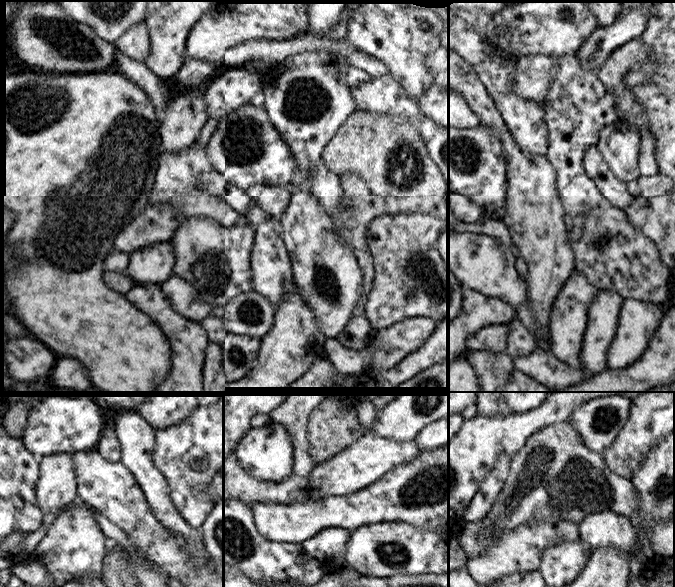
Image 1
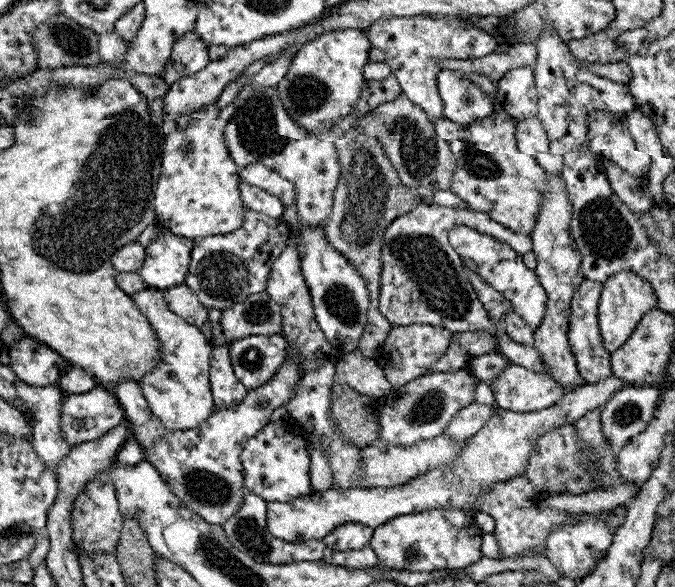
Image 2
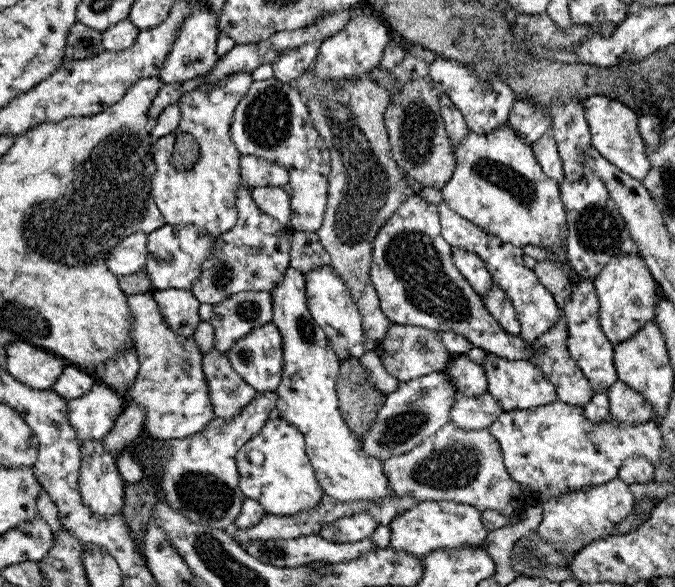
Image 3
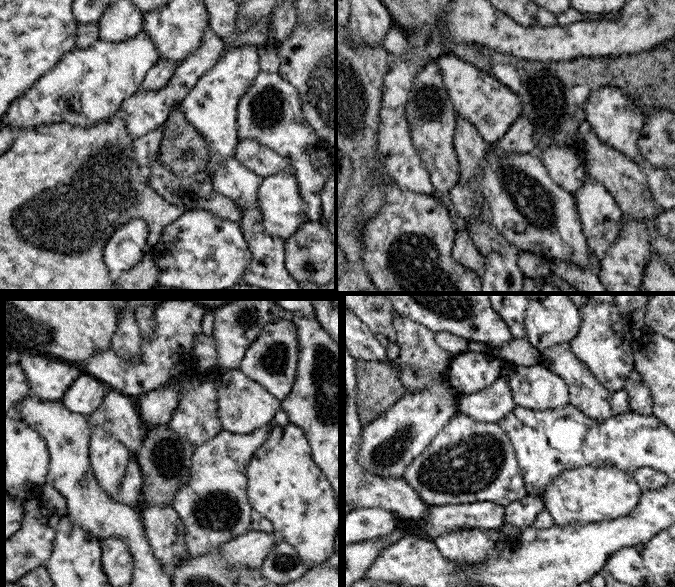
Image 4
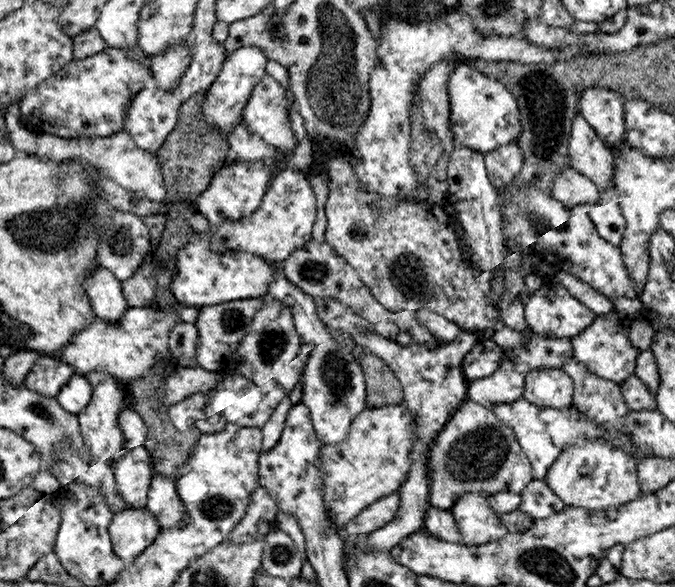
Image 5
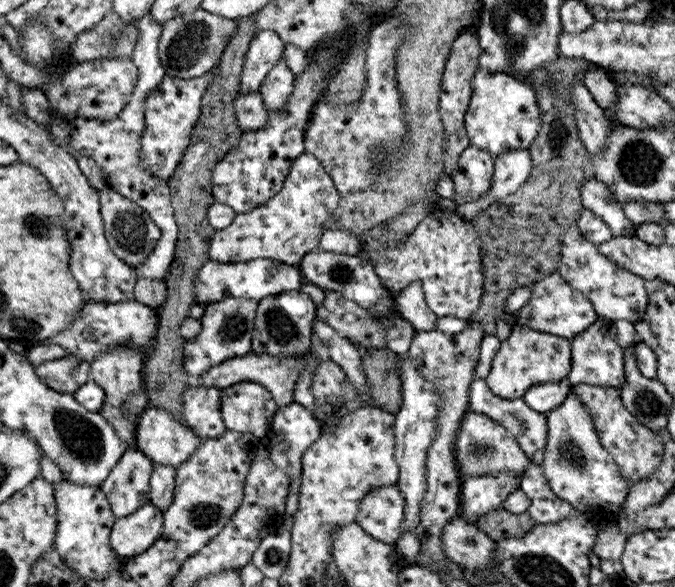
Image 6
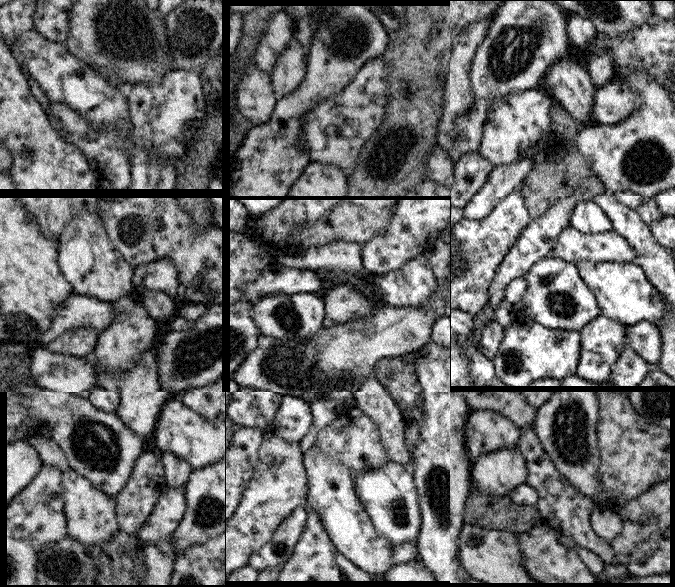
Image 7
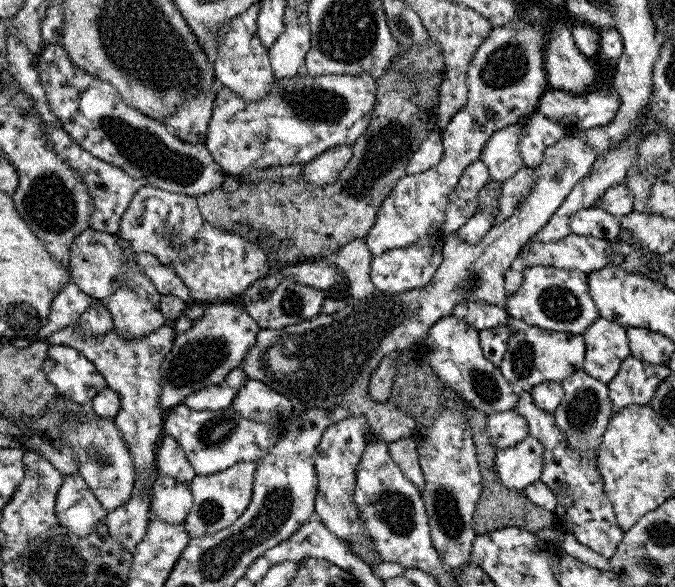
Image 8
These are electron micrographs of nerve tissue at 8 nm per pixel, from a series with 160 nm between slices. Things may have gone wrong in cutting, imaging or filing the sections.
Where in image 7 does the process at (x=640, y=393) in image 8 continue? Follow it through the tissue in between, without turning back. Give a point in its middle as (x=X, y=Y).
(x=631, y=370)

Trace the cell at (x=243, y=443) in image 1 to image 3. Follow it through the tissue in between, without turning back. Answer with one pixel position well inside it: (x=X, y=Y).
(x=277, y=473)

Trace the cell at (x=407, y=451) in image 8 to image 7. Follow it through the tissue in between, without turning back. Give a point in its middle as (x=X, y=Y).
(x=372, y=397)

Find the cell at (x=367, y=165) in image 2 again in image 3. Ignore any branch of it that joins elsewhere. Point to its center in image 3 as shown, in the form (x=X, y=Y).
(x=365, y=188)

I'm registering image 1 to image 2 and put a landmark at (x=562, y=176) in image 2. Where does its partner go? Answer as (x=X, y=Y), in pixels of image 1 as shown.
(x=556, y=178)

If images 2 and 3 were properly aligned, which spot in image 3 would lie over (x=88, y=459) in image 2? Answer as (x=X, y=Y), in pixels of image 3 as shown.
(x=82, y=458)

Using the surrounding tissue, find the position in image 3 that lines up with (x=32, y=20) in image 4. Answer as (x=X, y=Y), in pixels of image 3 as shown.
(x=36, y=25)

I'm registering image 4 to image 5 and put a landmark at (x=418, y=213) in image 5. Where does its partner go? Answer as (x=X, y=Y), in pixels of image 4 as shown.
(x=426, y=206)

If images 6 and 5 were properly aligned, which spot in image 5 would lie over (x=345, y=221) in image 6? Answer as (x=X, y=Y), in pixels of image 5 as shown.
(x=337, y=225)

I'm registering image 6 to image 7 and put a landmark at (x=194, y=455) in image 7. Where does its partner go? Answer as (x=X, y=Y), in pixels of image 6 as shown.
(x=187, y=457)

